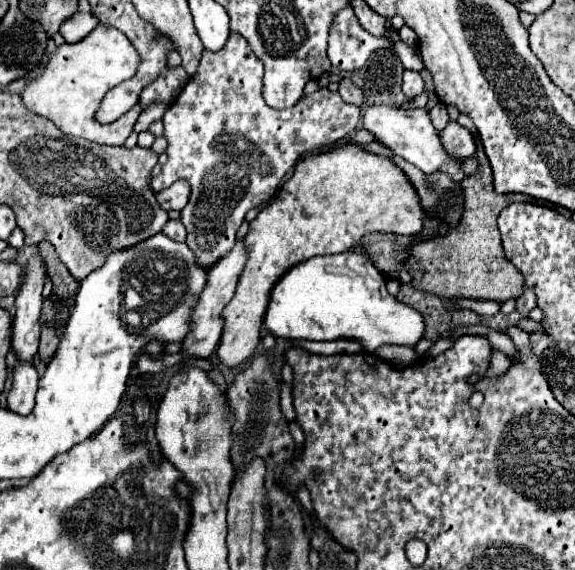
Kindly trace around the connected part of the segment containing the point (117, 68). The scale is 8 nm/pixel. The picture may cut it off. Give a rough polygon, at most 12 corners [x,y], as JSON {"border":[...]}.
{"border":[[99,23],[49,55],[21,97],[61,131],[123,145],[141,105],[107,125],[107,91],[135,77],[141,57]]}

